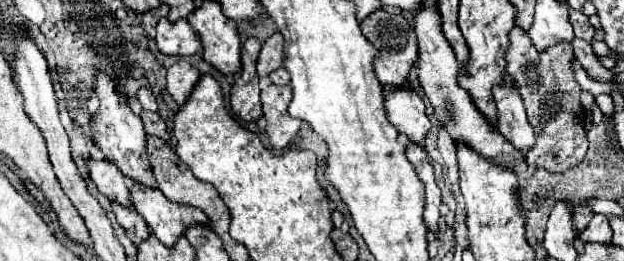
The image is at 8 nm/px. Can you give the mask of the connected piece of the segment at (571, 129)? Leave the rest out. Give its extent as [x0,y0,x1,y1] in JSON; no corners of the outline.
[506,26,588,172]

